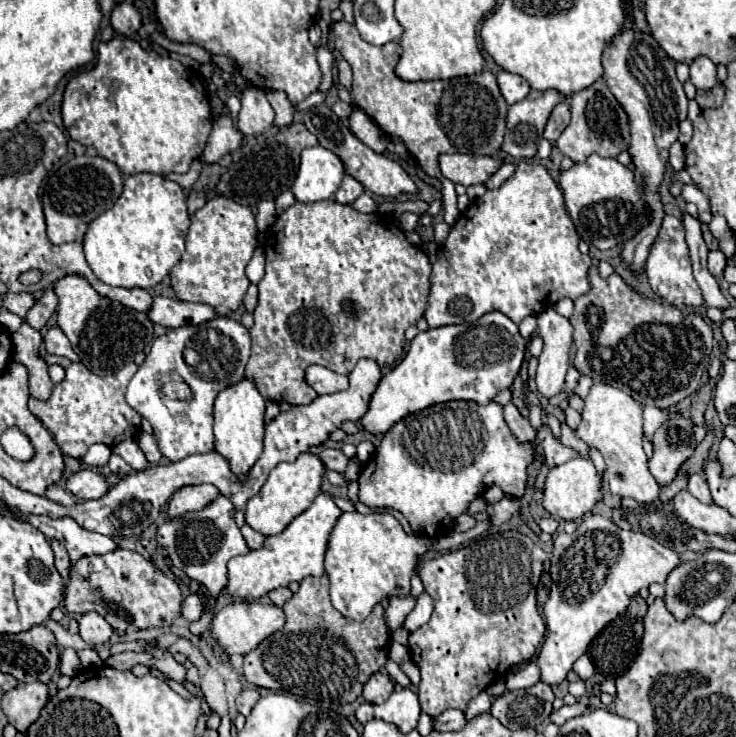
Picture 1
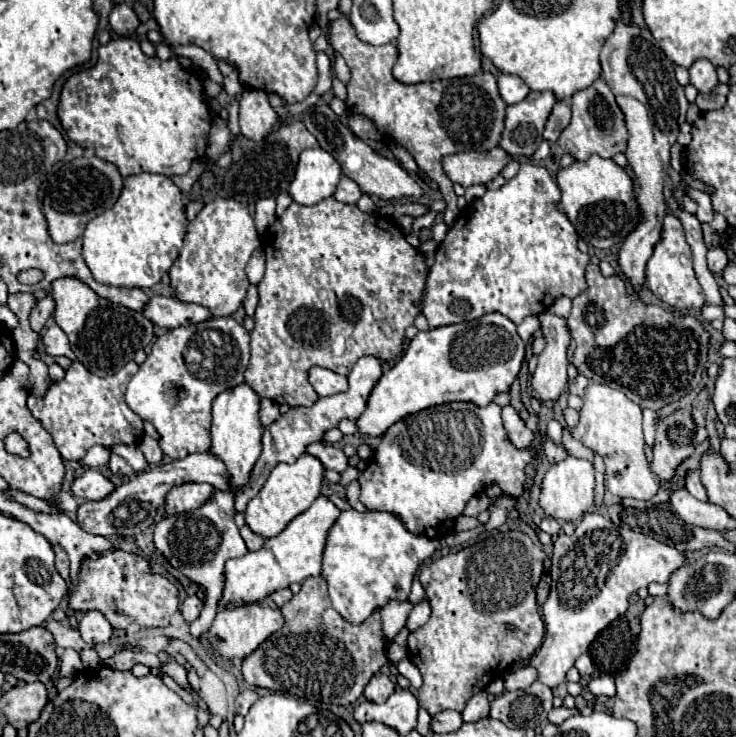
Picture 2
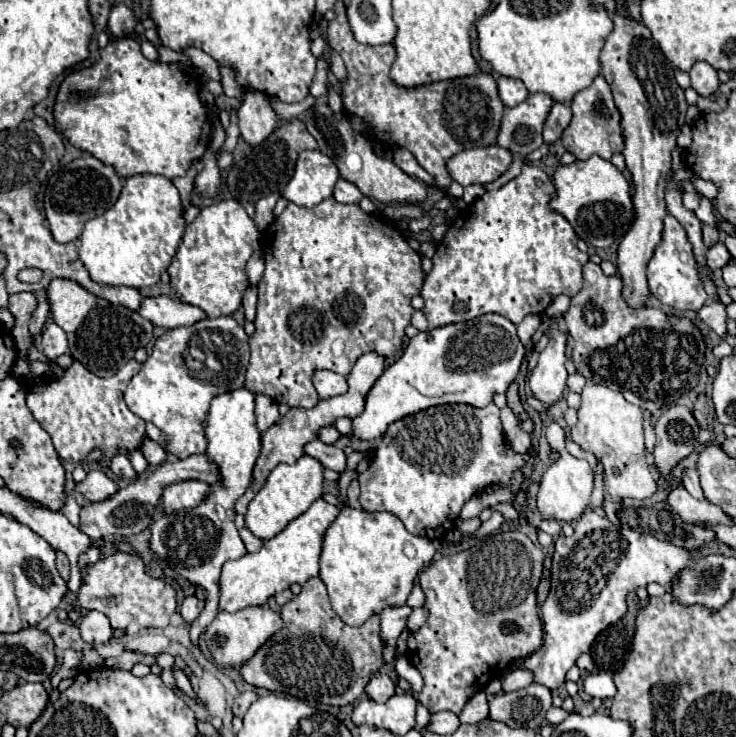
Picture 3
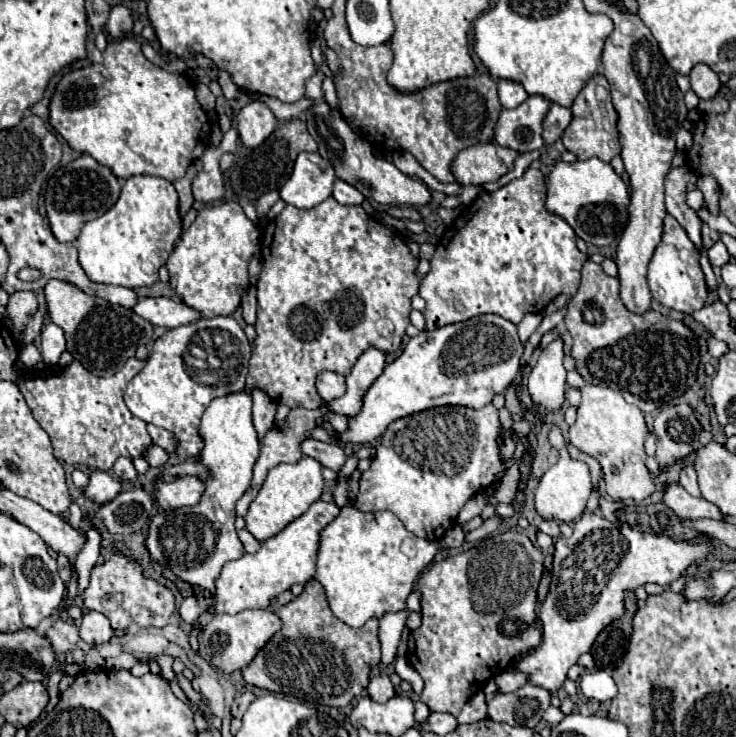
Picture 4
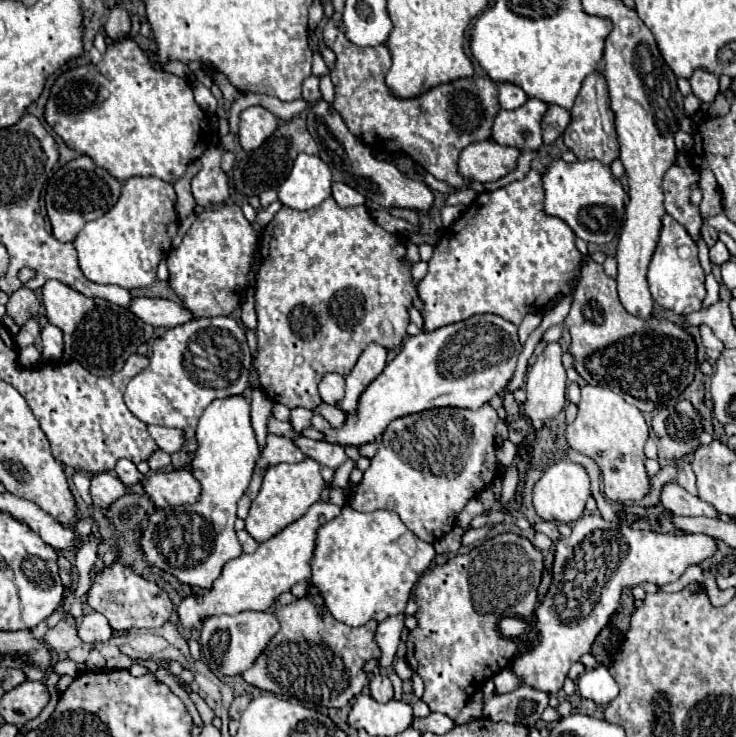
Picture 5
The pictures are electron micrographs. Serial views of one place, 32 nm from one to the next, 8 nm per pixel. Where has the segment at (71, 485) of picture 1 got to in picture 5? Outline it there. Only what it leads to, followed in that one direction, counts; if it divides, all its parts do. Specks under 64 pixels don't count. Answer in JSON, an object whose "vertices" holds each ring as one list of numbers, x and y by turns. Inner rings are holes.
{"vertices":[[110,472,92,474,90,496,98,508,108,508,108,504,112,504,112,500,118,500,124,492,126,492,126,486]]}

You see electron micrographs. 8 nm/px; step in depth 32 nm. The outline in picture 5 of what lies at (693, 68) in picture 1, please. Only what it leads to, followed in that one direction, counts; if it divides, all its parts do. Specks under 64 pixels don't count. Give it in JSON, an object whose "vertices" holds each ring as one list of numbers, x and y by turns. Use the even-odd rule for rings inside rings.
{"vertices":[[704,68,694,70,694,74,690,76,690,84,692,84,692,92,702,102,712,102,718,94,718,76,714,76,712,72,708,72]]}

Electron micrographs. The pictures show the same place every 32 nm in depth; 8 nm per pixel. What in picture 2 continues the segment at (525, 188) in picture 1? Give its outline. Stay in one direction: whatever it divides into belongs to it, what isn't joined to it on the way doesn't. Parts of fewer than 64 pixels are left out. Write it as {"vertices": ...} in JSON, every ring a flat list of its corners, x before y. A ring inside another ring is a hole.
{"vertices":[[520,162,520,170,498,190,486,190,486,194,470,202,456,218,448,236,436,250,434,266,428,274,424,310,430,328,448,324,460,324,476,320,488,312,500,312,514,324,520,324,530,314,548,310,556,298,576,298,586,286,586,266,590,256,578,250,578,234,568,216,558,208,560,190,546,168,530,162]]}

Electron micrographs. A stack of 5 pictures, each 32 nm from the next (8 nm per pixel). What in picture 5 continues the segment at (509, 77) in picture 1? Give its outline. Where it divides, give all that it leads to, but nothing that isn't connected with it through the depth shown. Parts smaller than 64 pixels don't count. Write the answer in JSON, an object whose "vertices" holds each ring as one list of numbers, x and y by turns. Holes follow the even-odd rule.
{"vertices":[[510,82,498,84,498,98,500,98,500,106,506,110,516,110,528,100,526,92,520,86,510,84]]}

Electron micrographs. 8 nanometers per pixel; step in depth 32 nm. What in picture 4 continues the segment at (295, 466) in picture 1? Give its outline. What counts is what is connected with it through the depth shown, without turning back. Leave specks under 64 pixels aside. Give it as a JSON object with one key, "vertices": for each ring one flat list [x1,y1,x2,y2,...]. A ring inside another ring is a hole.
{"vertices":[[310,456,300,458,296,464,278,464,268,472,264,486,260,488,258,496,252,500,248,514,246,514,246,530,260,542,276,536,284,530,292,520,300,518,312,502,316,502,322,494,322,464]]}

